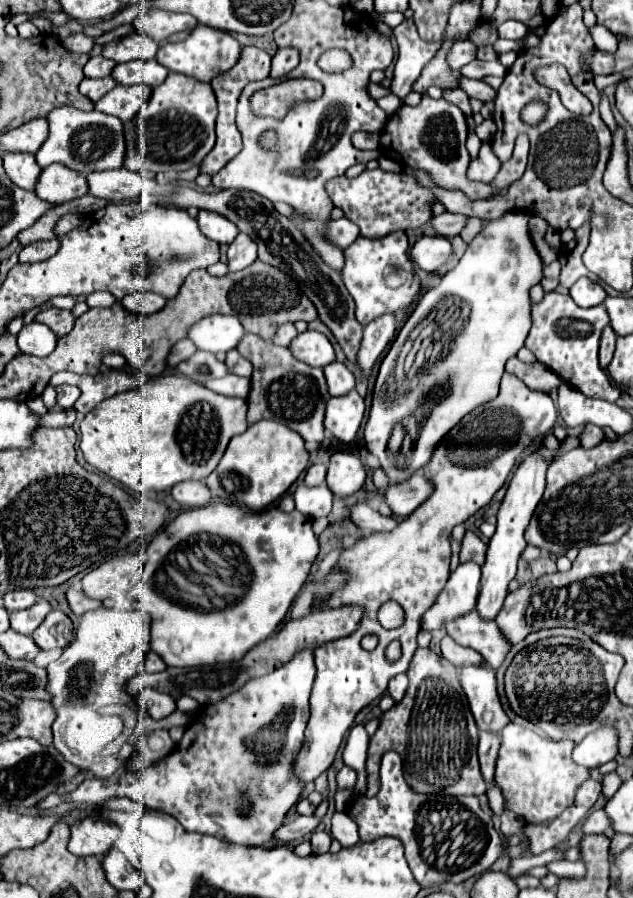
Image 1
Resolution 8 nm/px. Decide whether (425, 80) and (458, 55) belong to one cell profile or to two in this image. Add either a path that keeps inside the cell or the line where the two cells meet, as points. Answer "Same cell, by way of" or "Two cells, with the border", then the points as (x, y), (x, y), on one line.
Two cells, with the border (454, 41), (452, 48), (447, 52), (446, 61), (447, 64), (451, 68), (453, 68), (453, 70), (459, 71)

